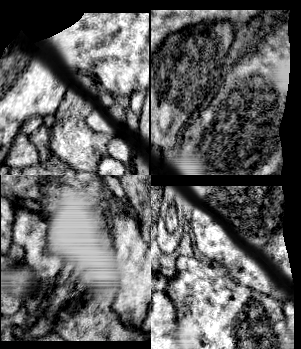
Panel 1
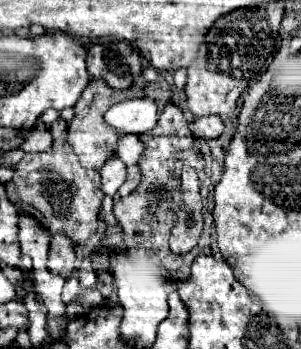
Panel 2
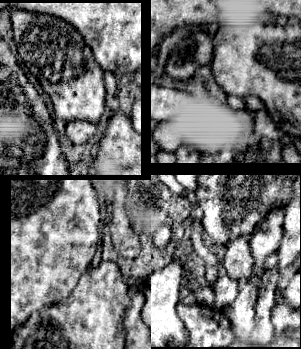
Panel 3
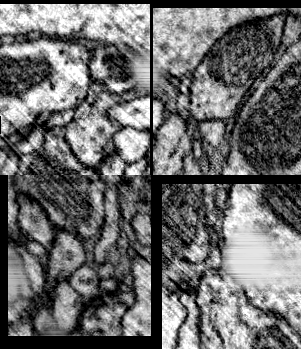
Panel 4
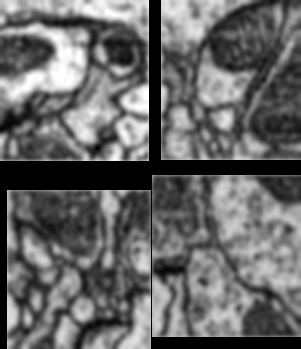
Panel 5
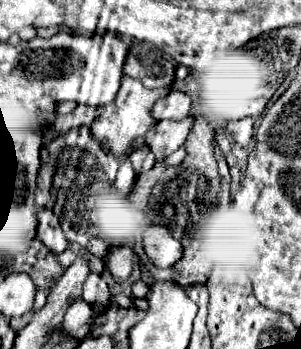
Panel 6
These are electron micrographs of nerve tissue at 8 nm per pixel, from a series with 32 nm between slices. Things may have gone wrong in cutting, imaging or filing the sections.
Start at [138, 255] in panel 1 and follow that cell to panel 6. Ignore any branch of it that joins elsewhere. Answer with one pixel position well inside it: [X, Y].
[160, 341]

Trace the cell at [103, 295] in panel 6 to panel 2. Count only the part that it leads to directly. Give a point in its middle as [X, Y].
[71, 292]

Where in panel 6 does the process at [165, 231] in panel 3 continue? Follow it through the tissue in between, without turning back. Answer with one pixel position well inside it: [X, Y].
[165, 249]

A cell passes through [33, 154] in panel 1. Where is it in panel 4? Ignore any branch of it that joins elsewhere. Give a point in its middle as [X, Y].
[31, 143]

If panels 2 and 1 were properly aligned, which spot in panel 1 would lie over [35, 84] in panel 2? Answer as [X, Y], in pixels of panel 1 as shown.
[24, 81]

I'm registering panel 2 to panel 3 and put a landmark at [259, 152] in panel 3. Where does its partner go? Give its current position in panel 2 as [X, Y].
[41, 164]

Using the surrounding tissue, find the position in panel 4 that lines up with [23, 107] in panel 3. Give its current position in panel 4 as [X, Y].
[264, 107]

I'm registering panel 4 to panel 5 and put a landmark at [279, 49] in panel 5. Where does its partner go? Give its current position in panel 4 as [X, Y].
[271, 68]

